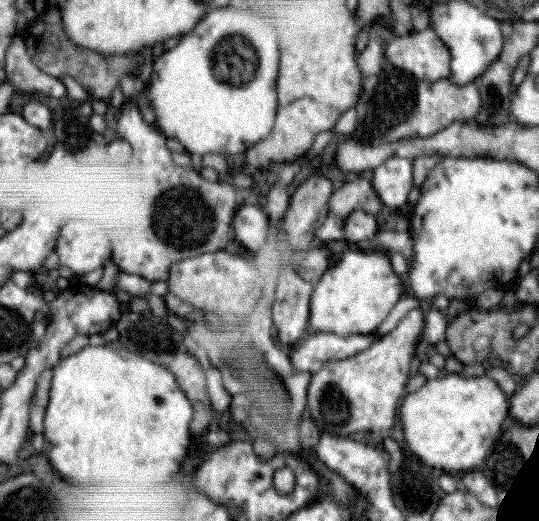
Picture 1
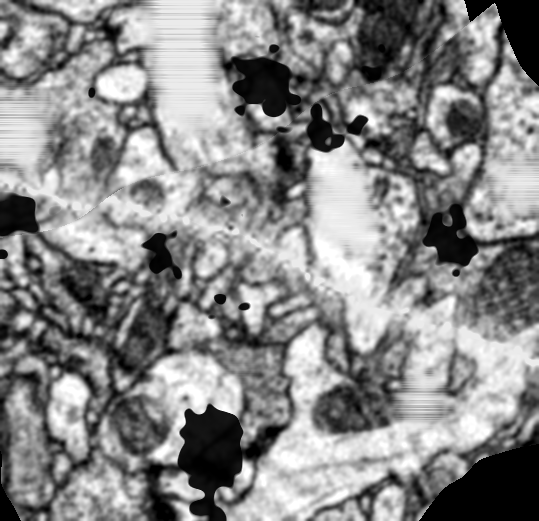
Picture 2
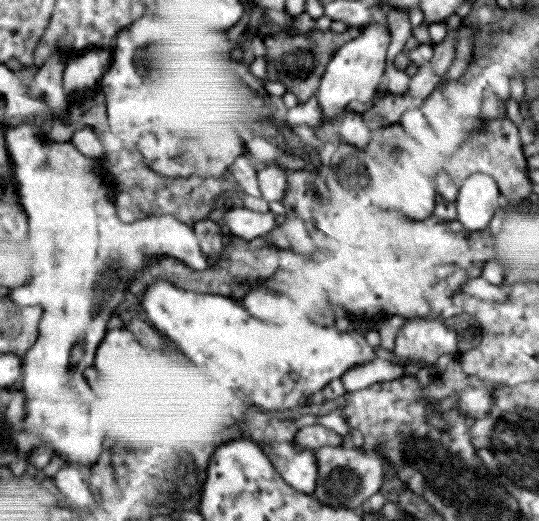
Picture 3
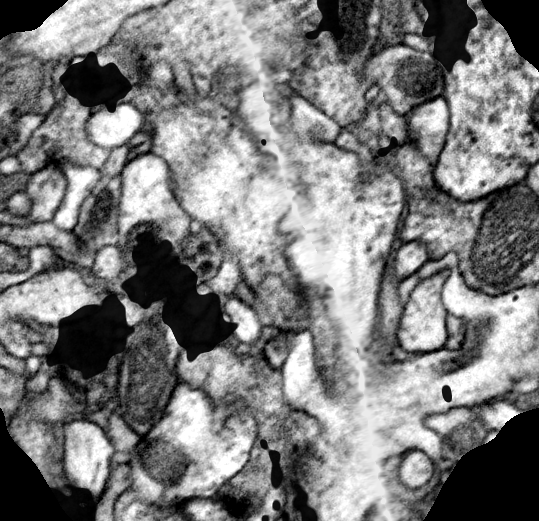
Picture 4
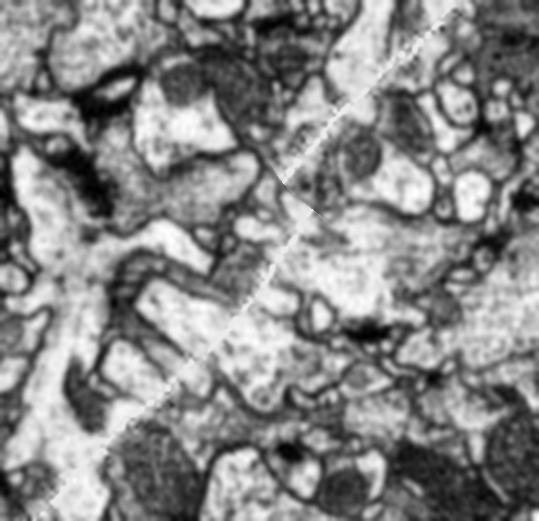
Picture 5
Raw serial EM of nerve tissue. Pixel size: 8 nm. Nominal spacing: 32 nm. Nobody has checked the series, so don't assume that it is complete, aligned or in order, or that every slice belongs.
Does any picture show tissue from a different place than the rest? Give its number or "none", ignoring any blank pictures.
1

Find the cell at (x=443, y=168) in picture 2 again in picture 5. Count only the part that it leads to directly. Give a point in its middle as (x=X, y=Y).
(x=321, y=441)

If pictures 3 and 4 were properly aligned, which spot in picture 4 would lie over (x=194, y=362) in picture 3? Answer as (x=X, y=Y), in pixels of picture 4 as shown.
(x=384, y=266)

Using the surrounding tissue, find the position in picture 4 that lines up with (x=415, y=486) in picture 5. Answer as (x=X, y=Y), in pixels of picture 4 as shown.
(x=371, y=22)

